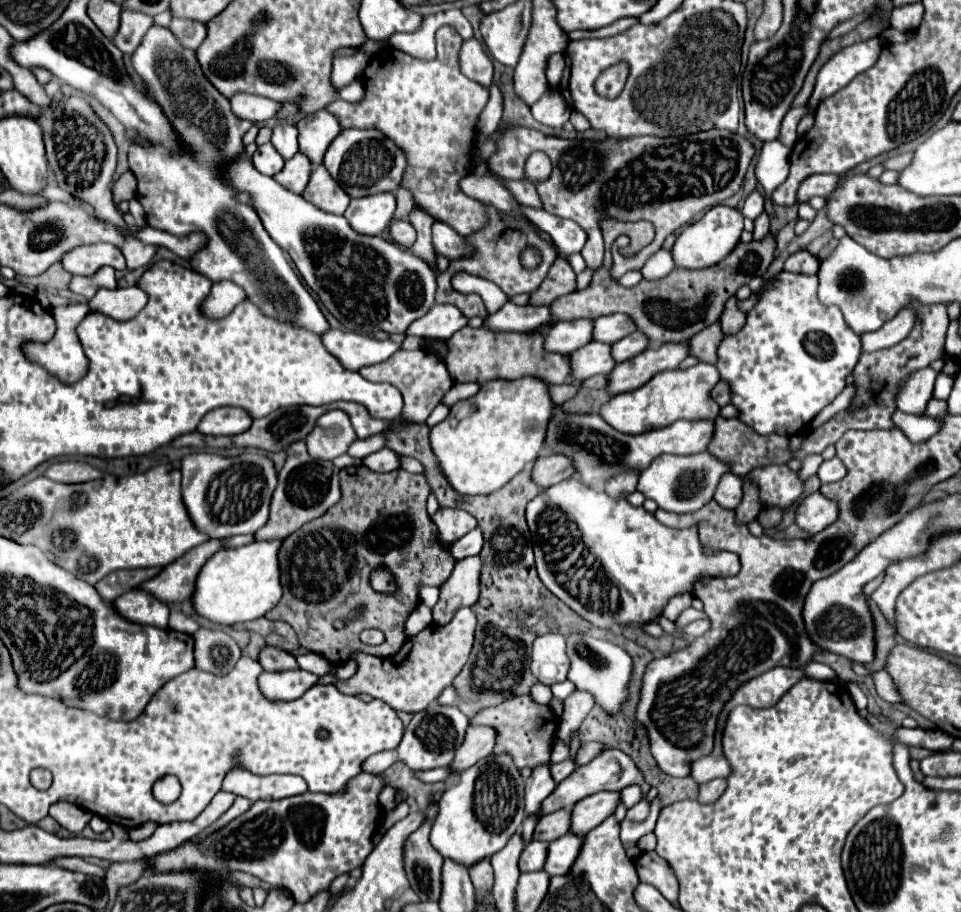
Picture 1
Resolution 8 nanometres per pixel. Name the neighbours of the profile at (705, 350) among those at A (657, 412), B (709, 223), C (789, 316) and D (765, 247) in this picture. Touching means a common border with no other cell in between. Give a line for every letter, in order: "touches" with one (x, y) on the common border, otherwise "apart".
A: touches (707, 362)
B: apart
C: touches (716, 349)
D: touches (701, 331)

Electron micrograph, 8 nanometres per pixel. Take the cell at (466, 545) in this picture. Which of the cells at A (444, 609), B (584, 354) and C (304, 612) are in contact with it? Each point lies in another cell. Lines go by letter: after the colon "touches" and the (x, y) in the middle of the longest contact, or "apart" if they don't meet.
A: touches (467, 557)
B: apart
C: touches (451, 553)

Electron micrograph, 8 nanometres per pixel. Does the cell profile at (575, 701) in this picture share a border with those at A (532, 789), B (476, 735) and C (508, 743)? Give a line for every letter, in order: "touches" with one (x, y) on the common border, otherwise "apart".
A: apart
B: apart
C: touches (557, 726)

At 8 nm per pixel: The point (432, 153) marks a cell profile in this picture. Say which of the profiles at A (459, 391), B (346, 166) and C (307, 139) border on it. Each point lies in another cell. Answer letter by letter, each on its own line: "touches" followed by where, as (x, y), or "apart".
A: apart
B: touches (390, 139)
C: touches (335, 116)

